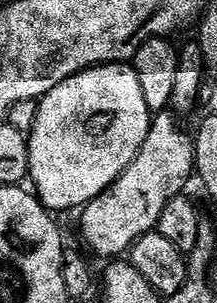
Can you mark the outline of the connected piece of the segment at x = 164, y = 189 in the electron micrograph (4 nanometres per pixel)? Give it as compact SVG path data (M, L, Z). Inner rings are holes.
M169 111L156 114L149 122L143 147L123 170L120 179L80 210L81 237L95 256L117 259L128 254L144 233L156 230L163 207L167 207L171 199L182 196L186 192L185 184L194 180L193 139L181 130L176 119Z

